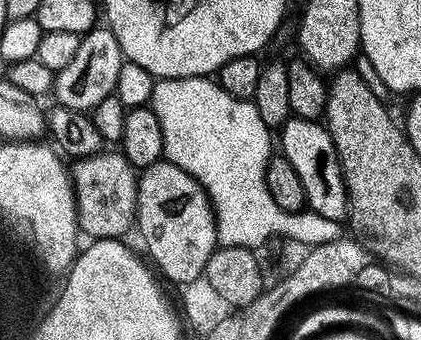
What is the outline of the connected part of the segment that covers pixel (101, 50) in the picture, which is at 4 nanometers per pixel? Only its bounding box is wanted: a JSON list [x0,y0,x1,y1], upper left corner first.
[52,27,124,112]

